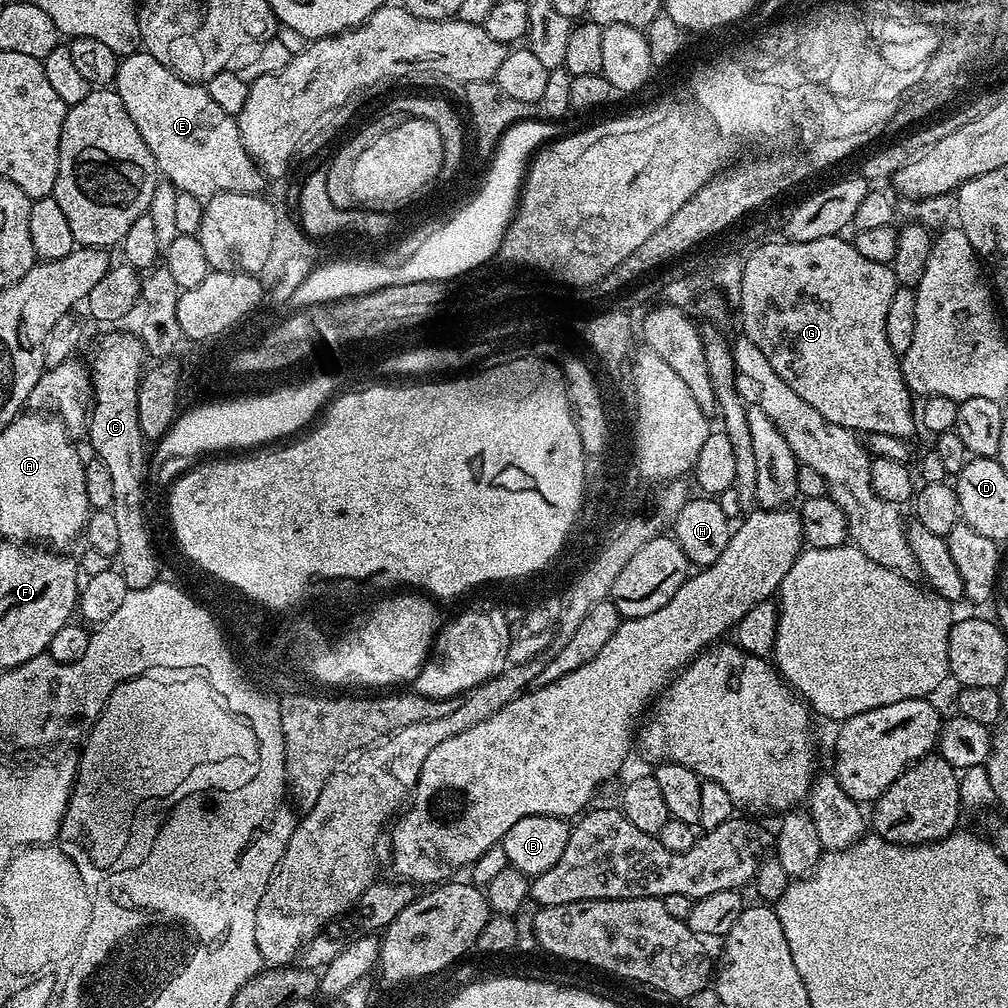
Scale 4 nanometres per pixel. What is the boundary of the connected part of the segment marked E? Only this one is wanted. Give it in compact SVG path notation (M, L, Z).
M143 50L123 57L116 71L114 90L126 106L126 114L138 126L143 141L154 154L157 171L175 185L177 191L205 200L219 193L261 193L266 176L255 160L248 155L242 142L239 121L228 116L212 98L205 85L183 80L153 55Z

